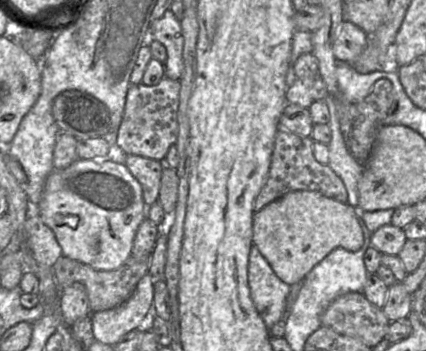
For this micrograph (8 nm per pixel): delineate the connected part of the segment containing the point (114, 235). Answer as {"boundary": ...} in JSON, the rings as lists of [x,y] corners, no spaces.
{"boundary":[[[111,158],[77,159],[65,169],[54,169],[45,181],[37,208],[42,222],[54,232],[63,256],[102,271],[115,270],[130,259],[135,234],[148,209],[141,184],[124,163]]]}

